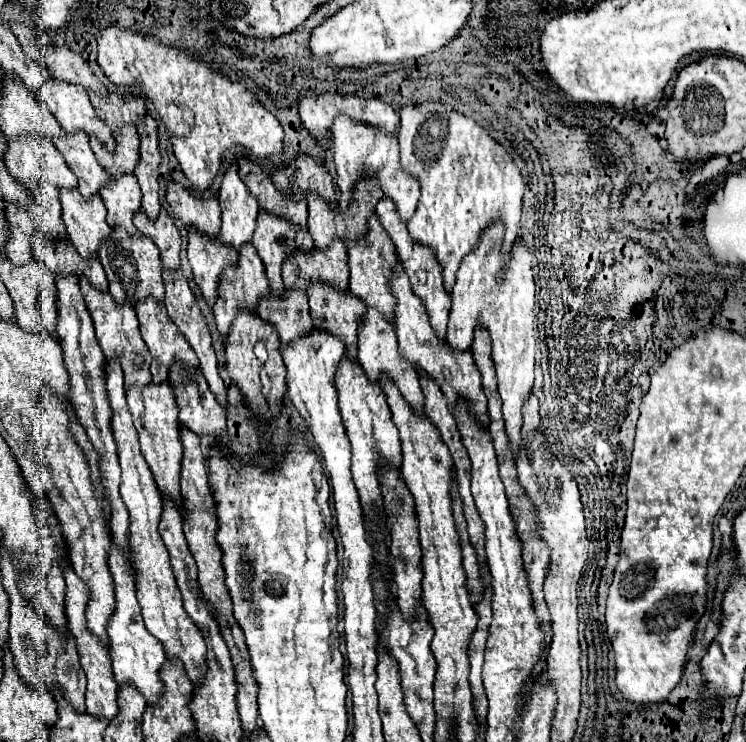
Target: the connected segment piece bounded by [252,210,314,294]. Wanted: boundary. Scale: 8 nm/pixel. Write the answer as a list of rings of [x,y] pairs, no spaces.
[[[258,212],[256,230],[252,244],[256,246],[266,272],[270,290],[276,294],[282,292],[282,260],[286,254],[302,248],[312,250],[314,242],[310,240],[310,232],[306,228],[294,228],[294,224],[286,224],[286,220],[278,220],[278,216],[270,216],[270,212]]]

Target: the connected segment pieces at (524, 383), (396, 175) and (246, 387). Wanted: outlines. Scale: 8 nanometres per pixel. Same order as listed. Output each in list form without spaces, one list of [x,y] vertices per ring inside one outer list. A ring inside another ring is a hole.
[[[496,220],[486,232],[482,232],[482,240],[478,242],[478,248],[462,260],[462,268],[458,268],[456,284],[452,288],[452,308],[448,318],[448,334],[446,340],[456,350],[468,350],[472,346],[474,328],[478,322],[482,322],[490,336],[492,336],[492,360],[498,376],[498,392],[502,396],[502,412],[506,420],[506,432],[510,438],[510,444],[514,452],[522,446],[520,440],[520,428],[522,428],[522,406],[526,396],[530,396],[530,388],[534,382],[534,352],[536,352],[536,296],[534,296],[534,272],[532,272],[532,254],[522,238],[516,238],[510,258],[502,254],[502,240],[504,240],[504,224]]]
[[[336,116],[334,128],[332,128],[332,144],[334,144],[334,164],[336,164],[336,174],[338,174],[338,188],[340,188],[340,208],[348,206],[358,178],[364,172],[370,172],[378,176],[384,196],[394,200],[394,204],[398,206],[400,218],[408,222],[420,200],[420,184],[400,164],[398,138],[386,136],[382,128],[370,128],[370,124],[358,124],[356,120],[350,120],[348,116]]]
[[[242,310],[242,314],[238,314],[234,318],[234,324],[232,324],[228,338],[226,338],[226,372],[236,382],[236,386],[242,390],[246,404],[254,410],[254,414],[258,418],[270,420],[270,418],[278,416],[280,402],[286,394],[286,380],[284,380],[286,368],[284,368],[284,362],[280,356],[280,338],[278,338],[278,330],[270,322],[262,320],[254,310]],[[258,340],[262,340],[268,348],[268,360],[266,362],[260,362],[254,356],[254,344]],[[264,378],[270,380],[268,394],[262,394]]]

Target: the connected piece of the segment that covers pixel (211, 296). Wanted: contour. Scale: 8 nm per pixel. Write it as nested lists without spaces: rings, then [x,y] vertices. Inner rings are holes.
[[[194,228],[188,230],[188,240],[188,260],[194,272],[194,282],[212,306],[216,302],[220,272],[224,266],[236,262],[238,252],[234,252],[234,248],[226,248],[220,240],[206,240],[206,236],[202,236],[202,232],[194,232]]]

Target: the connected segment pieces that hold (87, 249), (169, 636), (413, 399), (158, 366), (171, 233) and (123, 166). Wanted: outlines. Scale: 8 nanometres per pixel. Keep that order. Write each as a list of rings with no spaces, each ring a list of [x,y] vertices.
[[[60,190],[62,204],[62,220],[68,232],[70,242],[84,256],[96,256],[98,246],[110,236],[110,228],[106,224],[106,208],[100,196],[90,196],[90,200],[82,198],[80,192]]]
[[[118,360],[104,362],[104,376],[106,376],[106,392],[112,406],[112,434],[118,446],[118,462],[122,468],[120,478],[120,496],[126,504],[130,514],[130,560],[136,566],[136,586],[138,586],[138,602],[142,608],[142,616],[146,628],[152,636],[156,636],[168,654],[168,658],[178,656],[184,662],[184,668],[194,684],[206,672],[206,644],[198,626],[190,620],[182,606],[182,596],[176,588],[174,572],[170,566],[170,554],[162,544],[162,536],[158,534],[158,522],[162,512],[162,494],[154,484],[154,476],[140,452],[138,434],[132,424],[132,416],[124,398],[124,376]]]
[[[374,308],[366,310],[366,324],[362,324],[362,332],[358,334],[358,360],[374,382],[380,382],[380,378],[386,372],[394,380],[394,384],[400,388],[400,392],[404,394],[404,400],[414,408],[414,412],[418,412],[418,414],[424,412],[424,406],[422,406],[424,396],[422,396],[422,390],[418,384],[418,374],[416,374],[414,366],[408,364],[408,360],[404,360],[404,356],[398,352],[398,340],[396,340],[394,326],[386,324],[386,320],[382,320],[382,316],[378,316],[378,312],[374,312]]]
[[[142,300],[142,304],[138,304],[136,310],[136,318],[140,322],[140,332],[142,332],[142,338],[152,354],[152,382],[162,382],[168,378],[168,372],[170,372],[170,366],[174,362],[174,358],[178,358],[180,362],[186,364],[188,370],[196,370],[198,368],[198,358],[194,356],[194,350],[190,348],[188,340],[182,338],[182,334],[176,330],[174,322],[168,318],[166,314],[166,306],[158,308],[158,304],[154,304],[154,300]]]
[[[162,208],[160,216],[156,220],[148,220],[148,216],[140,210],[134,216],[134,226],[152,238],[152,242],[160,248],[162,266],[166,270],[176,270],[180,266],[180,246],[182,246],[182,234],[174,220],[168,216],[168,212]]]
[[[124,124],[122,128],[118,128],[118,136],[114,136],[114,140],[116,140],[114,152],[106,152],[106,148],[102,148],[102,144],[98,144],[96,140],[90,140],[90,146],[106,172],[130,174],[134,170],[134,164],[138,164],[140,144],[134,124]]]

